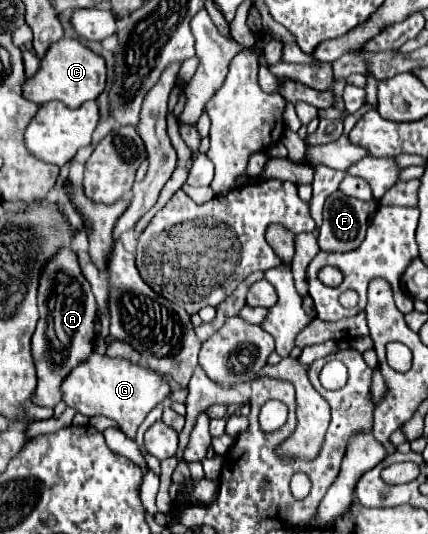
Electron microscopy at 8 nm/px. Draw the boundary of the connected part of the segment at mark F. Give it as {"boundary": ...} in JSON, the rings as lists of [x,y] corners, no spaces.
{"boundary":[[[342,194],[328,196],[324,204],[324,224],[318,234],[318,246],[324,252],[350,252],[362,244],[374,212],[376,200],[362,202]]]}

